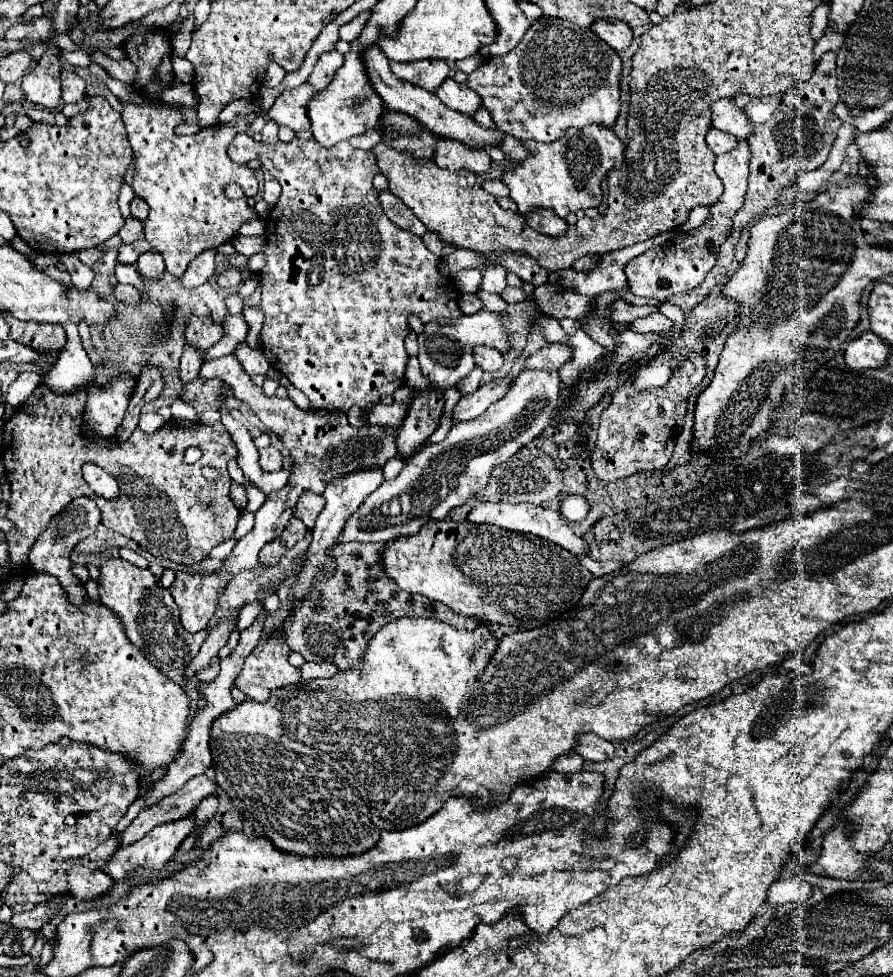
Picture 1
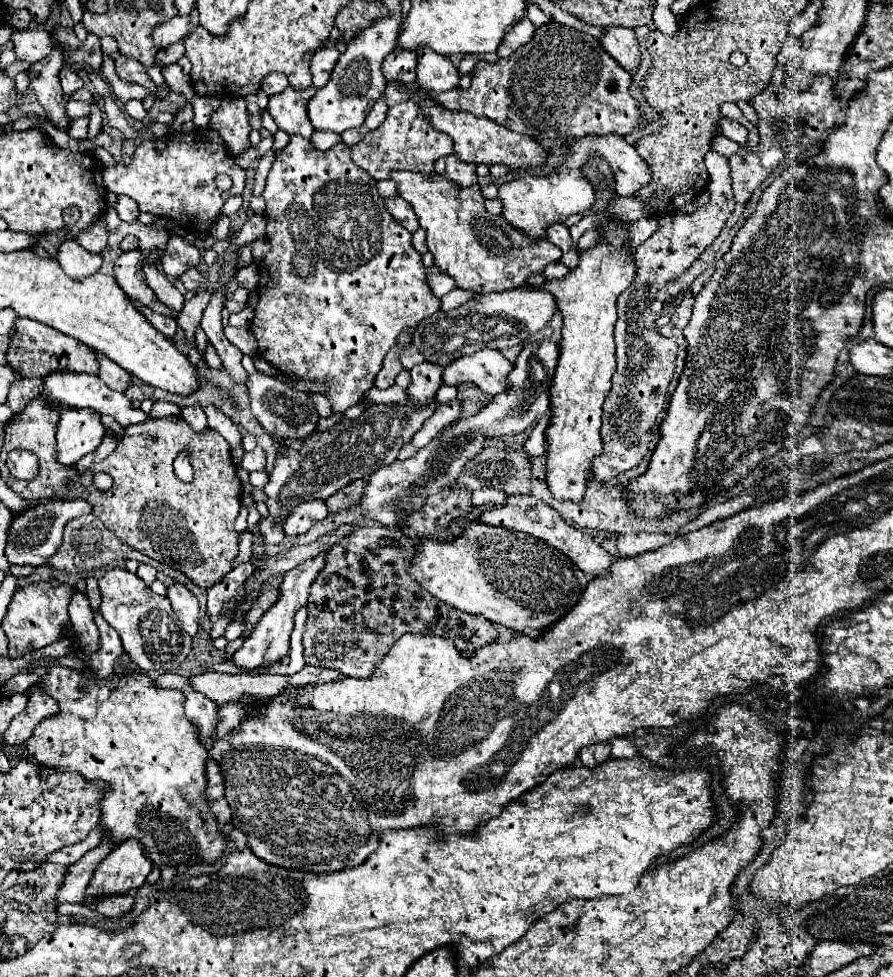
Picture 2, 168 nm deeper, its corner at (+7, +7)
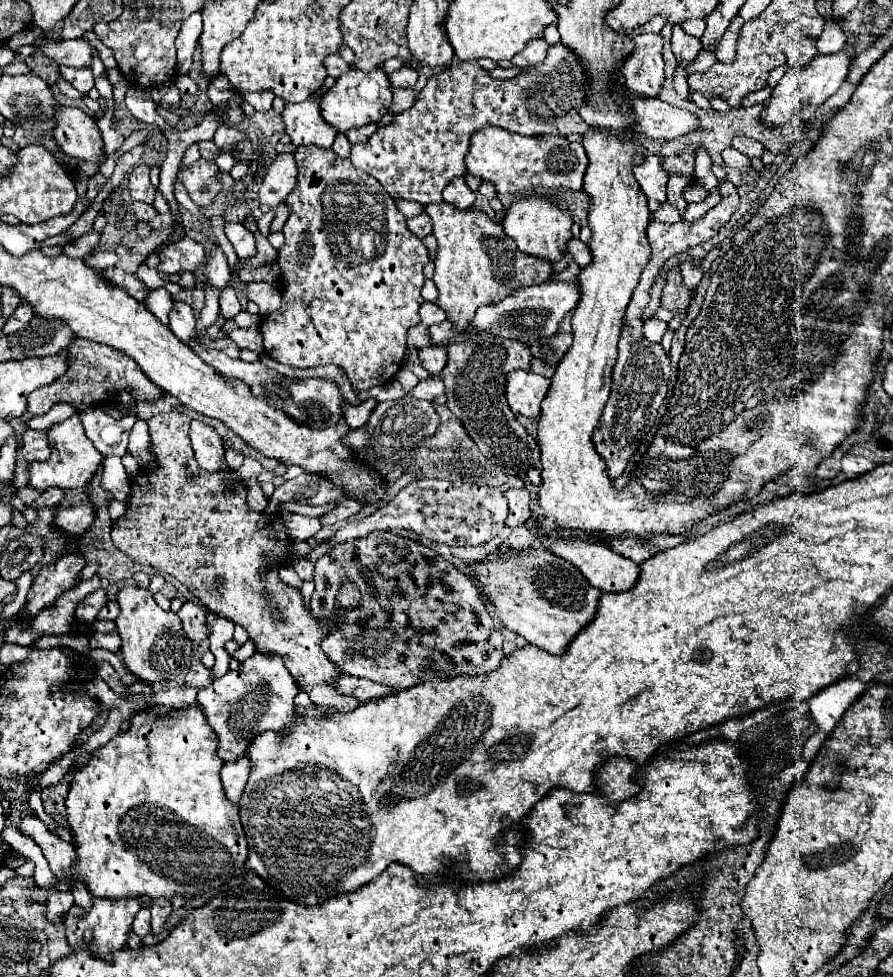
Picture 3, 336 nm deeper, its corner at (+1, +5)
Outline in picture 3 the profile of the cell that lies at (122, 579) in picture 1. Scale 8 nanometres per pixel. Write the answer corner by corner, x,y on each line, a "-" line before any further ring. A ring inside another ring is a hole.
124,586
118,592
116,602
120,604
116,626
122,638
122,660
126,668
142,682
154,684
174,680
176,684
184,684
184,676
192,662
192,640
186,636
178,614
162,610
156,604
154,594
138,586

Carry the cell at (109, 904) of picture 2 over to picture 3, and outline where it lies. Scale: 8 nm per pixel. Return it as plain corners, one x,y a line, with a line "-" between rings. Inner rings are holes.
142,908
142,910
136,914
136,918
134,918
134,922
132,922
132,932
138,934
140,938
144,938
144,936
150,932
150,910
148,910
148,908

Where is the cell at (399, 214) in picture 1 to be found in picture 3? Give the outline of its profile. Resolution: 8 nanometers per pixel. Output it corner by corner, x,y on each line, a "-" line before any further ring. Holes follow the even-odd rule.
420,214
420,216
414,216
414,218
408,218
408,228
410,228
418,238
424,238
426,234
430,234
430,232
432,232
430,216

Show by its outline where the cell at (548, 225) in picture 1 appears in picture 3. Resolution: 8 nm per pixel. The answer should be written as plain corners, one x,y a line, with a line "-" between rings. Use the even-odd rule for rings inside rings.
572,238
572,240
568,240
568,254
580,264
580,266
586,266
588,262
590,262
590,250
588,250
588,244
584,244
582,240
578,240
578,238

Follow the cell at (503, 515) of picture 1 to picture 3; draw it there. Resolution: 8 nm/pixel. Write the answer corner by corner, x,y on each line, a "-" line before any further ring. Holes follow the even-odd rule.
542,536
540,538
542,546
558,556
562,556
564,560
572,562
586,578
588,582
594,586
594,588
600,588
602,592
624,592
624,590
630,590
636,580
638,580
638,574
640,574
640,568
636,562
612,552
608,546
600,544
600,542
584,542
584,540
564,540
564,538
558,538
558,536

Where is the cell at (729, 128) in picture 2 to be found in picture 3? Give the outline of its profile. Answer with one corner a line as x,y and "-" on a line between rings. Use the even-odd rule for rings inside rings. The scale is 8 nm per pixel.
734,136
732,146
734,146
736,150
740,150
742,154
746,154
748,158
752,158
752,156
760,158
760,156
762,156
762,152
764,152
764,146
762,146
758,140
748,138
748,136

